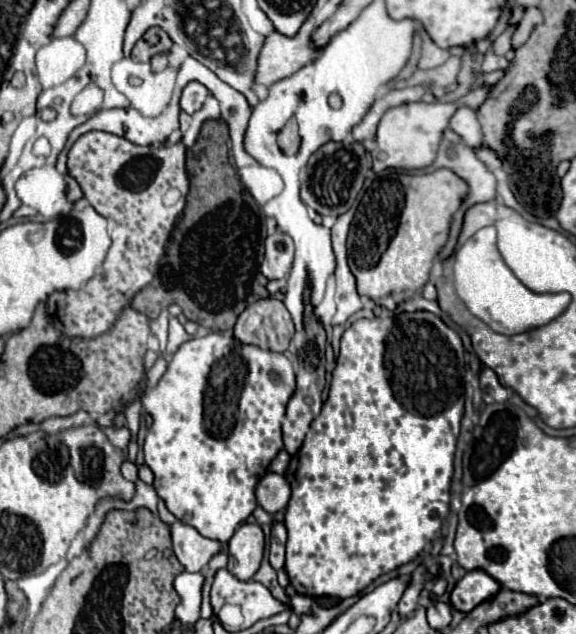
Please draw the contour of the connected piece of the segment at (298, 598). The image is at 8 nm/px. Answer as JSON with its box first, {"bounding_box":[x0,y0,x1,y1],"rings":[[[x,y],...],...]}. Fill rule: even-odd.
{"bounding_box":[287,594,313,614],"rings":[[[295,594],[287,604],[287,608],[293,608],[295,614],[309,614],[311,606],[313,606],[313,600],[309,596],[301,596],[301,594]]]}

